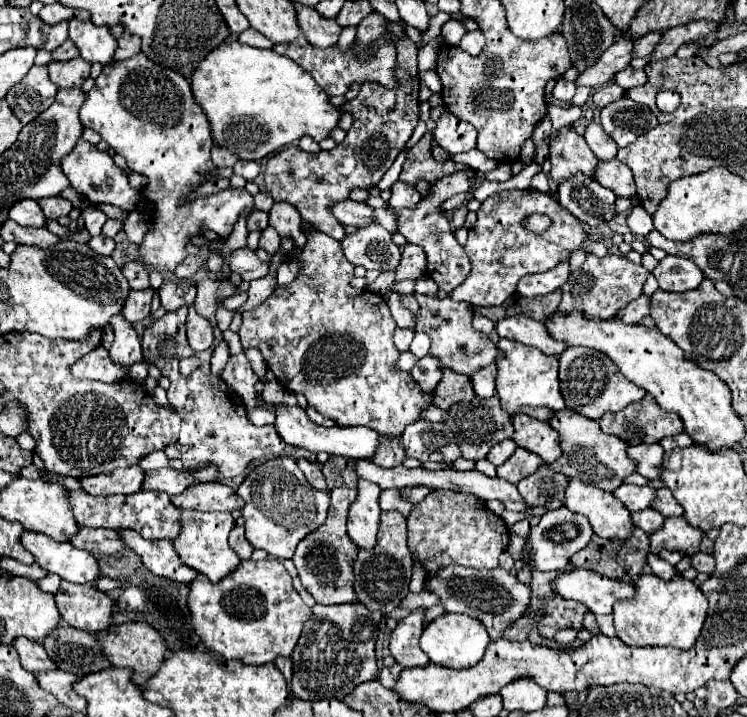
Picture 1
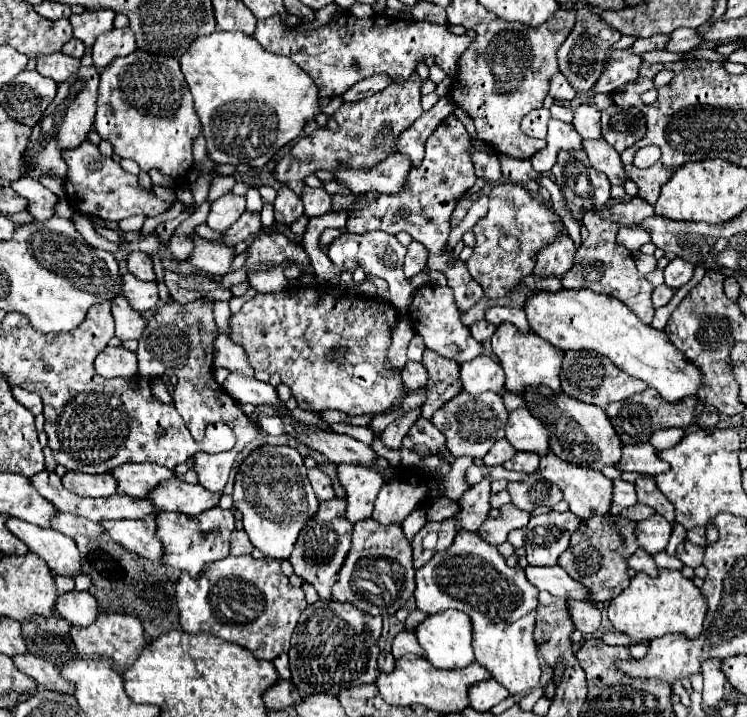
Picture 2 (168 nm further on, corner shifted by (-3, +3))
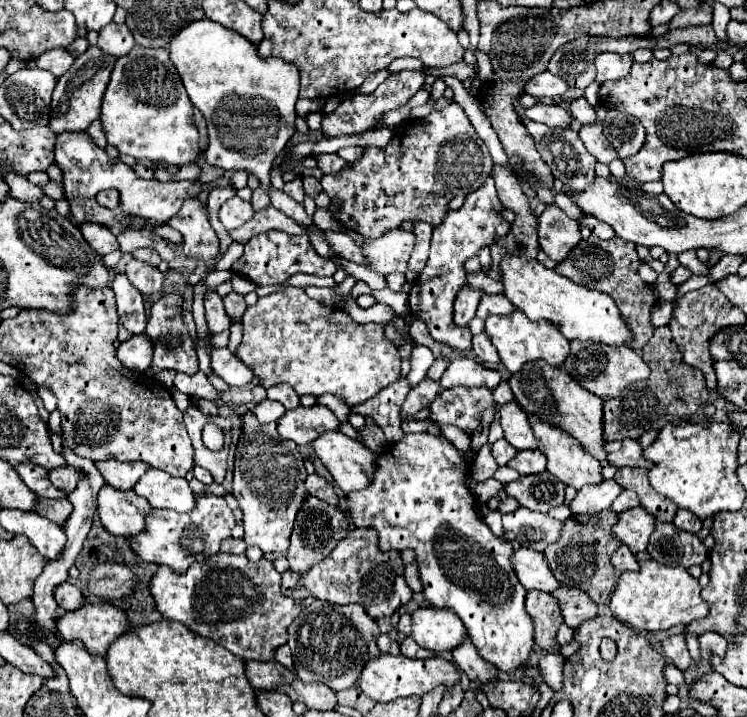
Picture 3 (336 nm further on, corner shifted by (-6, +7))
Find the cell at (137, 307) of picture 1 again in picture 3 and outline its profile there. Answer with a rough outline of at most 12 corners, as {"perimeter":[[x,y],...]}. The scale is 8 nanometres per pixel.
{"perimeter":[[129,261],[125,275],[143,295],[163,287],[163,273],[143,261]]}

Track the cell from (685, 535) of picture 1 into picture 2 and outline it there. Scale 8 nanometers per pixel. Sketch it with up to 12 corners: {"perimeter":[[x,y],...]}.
{"perimeter":[[658,513],[638,521],[636,539],[650,555],[664,551],[672,523]]}

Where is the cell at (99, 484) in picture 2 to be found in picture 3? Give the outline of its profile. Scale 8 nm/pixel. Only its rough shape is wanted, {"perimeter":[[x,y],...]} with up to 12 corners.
{"perimeter":[[57,467],[49,471],[49,479],[55,487],[71,493],[79,477],[79,469]]}

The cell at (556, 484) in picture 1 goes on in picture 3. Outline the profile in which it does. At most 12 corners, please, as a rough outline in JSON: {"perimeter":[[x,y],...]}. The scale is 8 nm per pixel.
{"perimeter":[[543,471],[505,485],[521,507],[547,513],[565,485]]}

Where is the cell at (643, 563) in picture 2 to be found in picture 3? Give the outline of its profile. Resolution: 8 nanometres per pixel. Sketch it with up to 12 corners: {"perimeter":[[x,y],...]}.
{"perimeter":[[627,545],[615,551],[611,563],[619,571],[637,571],[639,561]]}

